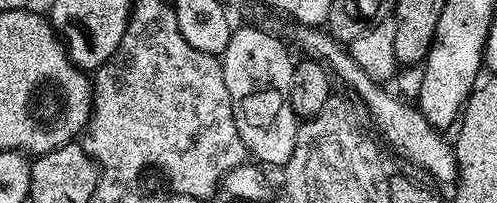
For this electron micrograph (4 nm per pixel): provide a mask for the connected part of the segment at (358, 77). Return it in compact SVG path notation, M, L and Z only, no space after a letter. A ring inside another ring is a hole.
M300 26L297 41L300 47L314 60L328 65L328 68L363 101L380 133L386 141L407 161L421 167L441 183L454 184L457 178L456 150L442 138L444 137L433 125L427 123L421 110L405 102L396 94L391 95L380 82L364 74L363 67L352 59L348 48L330 36L328 30L318 26Z

